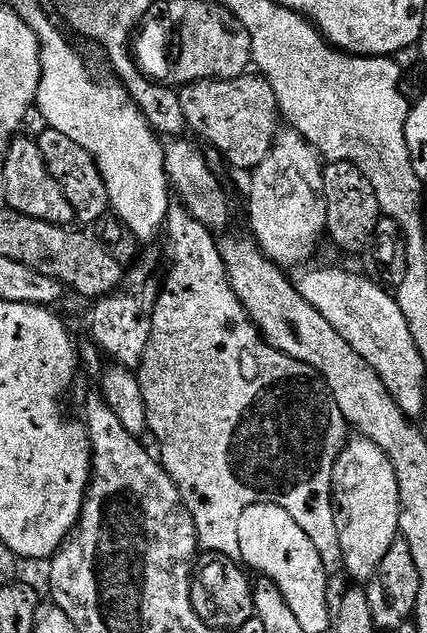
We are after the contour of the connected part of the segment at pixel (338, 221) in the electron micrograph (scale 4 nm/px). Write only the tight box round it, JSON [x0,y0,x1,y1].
[323,162,382,255]

